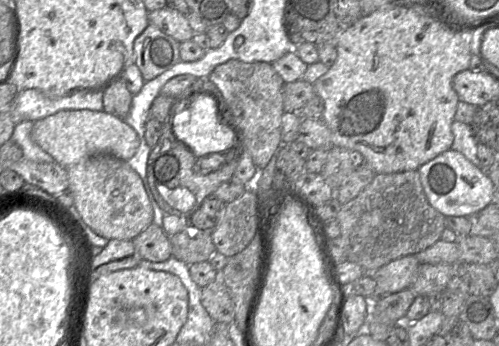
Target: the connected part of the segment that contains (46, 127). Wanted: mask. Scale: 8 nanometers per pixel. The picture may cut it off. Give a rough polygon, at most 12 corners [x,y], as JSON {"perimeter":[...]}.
{"perimeter":[[62,110],[31,139],[64,168],[98,155],[128,161],[140,145],[124,119]]}

